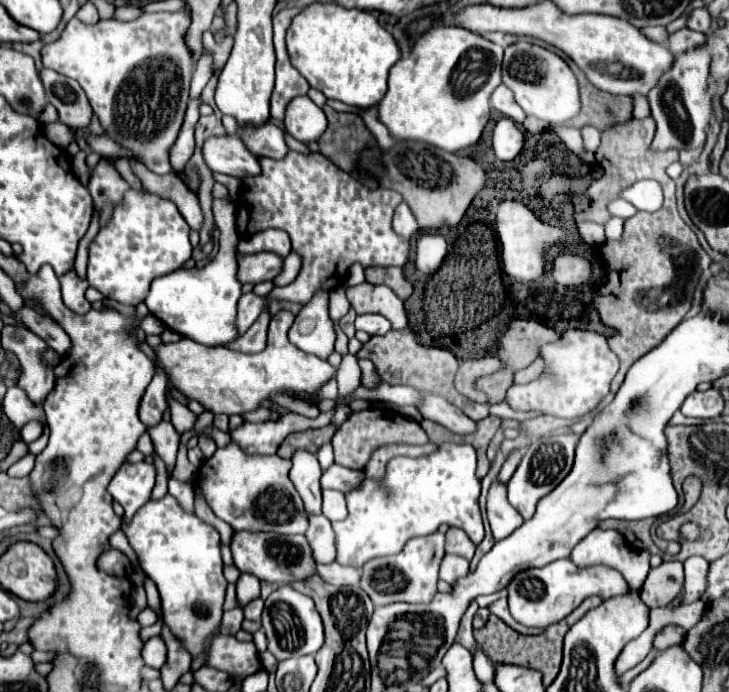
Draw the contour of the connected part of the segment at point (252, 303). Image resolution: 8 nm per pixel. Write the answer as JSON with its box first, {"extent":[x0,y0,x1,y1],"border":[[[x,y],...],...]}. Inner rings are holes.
{"extent":[236,292,266,334],"border":[[[252,292],[244,294],[238,300],[238,314],[236,314],[236,330],[238,330],[238,334],[244,334],[252,326],[252,322],[264,310],[264,304],[266,304],[266,298],[260,298],[260,296],[252,294]]]}

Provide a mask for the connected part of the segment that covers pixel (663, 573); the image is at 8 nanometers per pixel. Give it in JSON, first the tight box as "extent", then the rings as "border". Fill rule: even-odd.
{"extent":[640,562,684,610],"border":[[[662,562],[658,568],[650,568],[648,578],[640,590],[644,604],[652,610],[658,606],[668,606],[684,588],[684,568],[682,562]]]}

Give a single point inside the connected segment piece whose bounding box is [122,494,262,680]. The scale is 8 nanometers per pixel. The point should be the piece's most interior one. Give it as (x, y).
(181, 553)

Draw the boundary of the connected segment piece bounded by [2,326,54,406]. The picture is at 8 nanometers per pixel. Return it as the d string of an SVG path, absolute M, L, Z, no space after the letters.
M4 326L2 348L20 358L22 376L18 386L26 392L28 400L36 406L44 402L54 386L54 370L42 362L42 352L48 348L46 342L24 326Z

